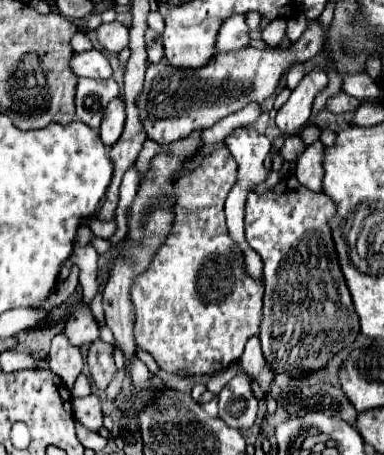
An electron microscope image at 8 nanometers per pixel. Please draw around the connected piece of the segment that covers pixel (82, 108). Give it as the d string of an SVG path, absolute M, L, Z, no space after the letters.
M78 78L76 96L74 96L76 120L98 130L108 102L114 100L116 96L118 96L118 84L112 78L110 80Z

